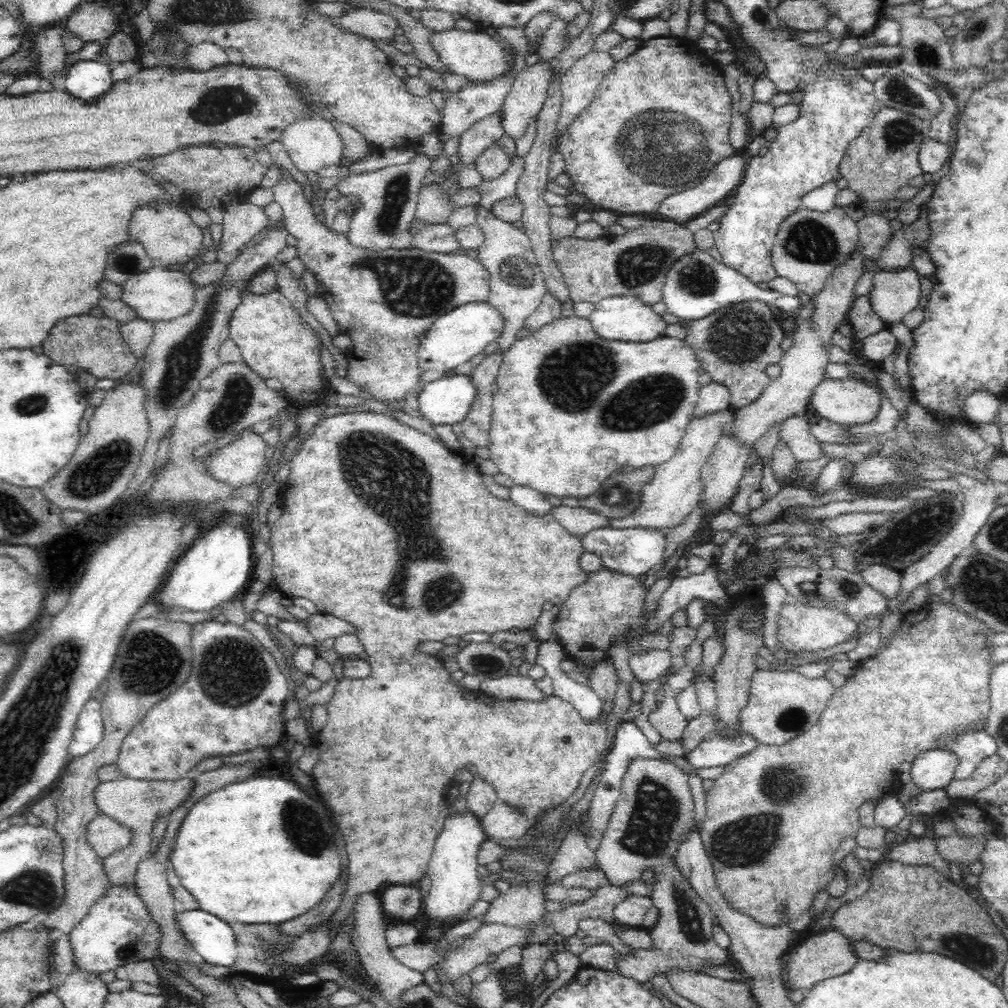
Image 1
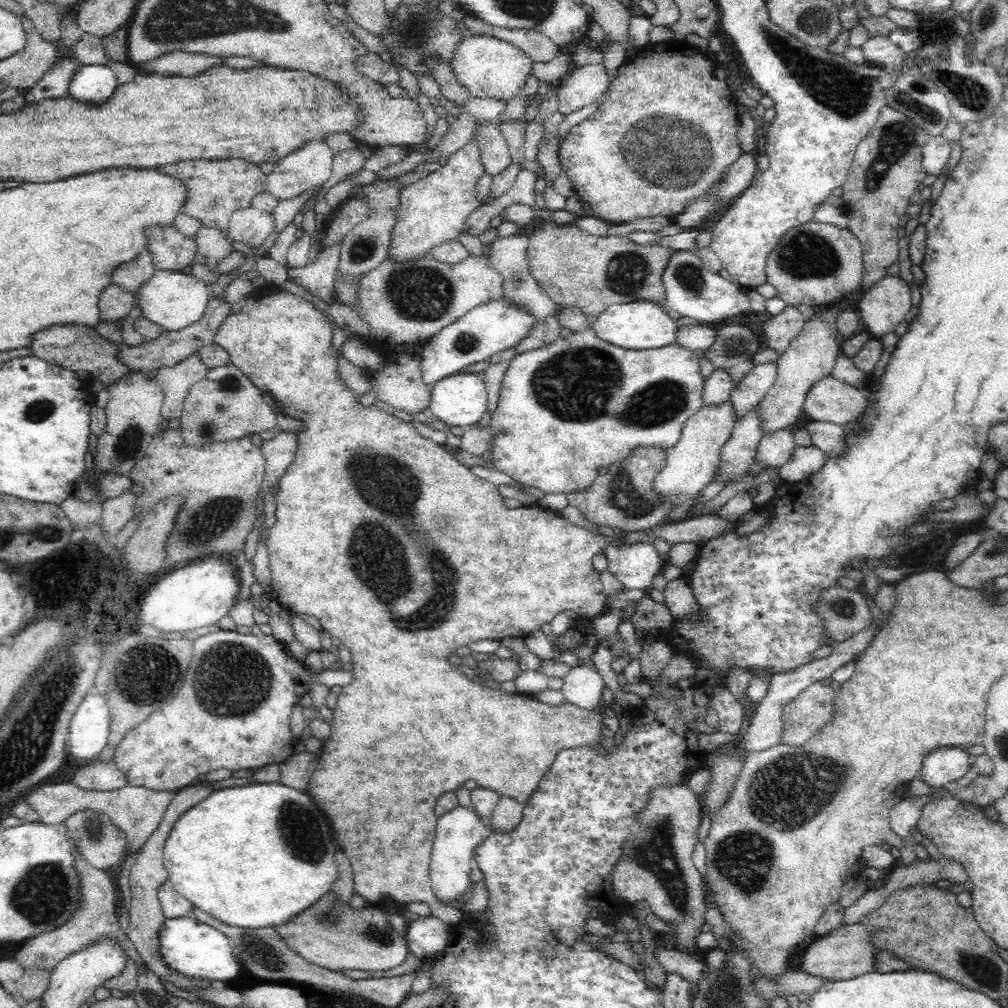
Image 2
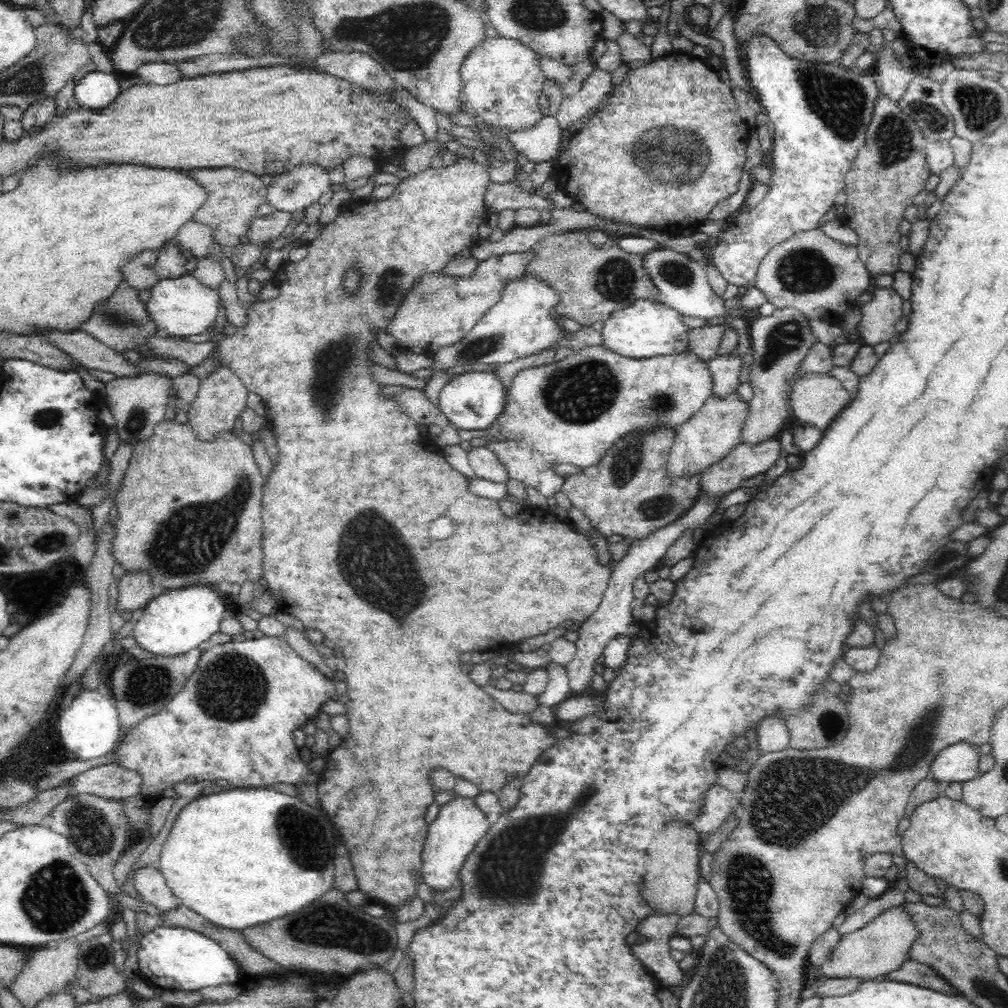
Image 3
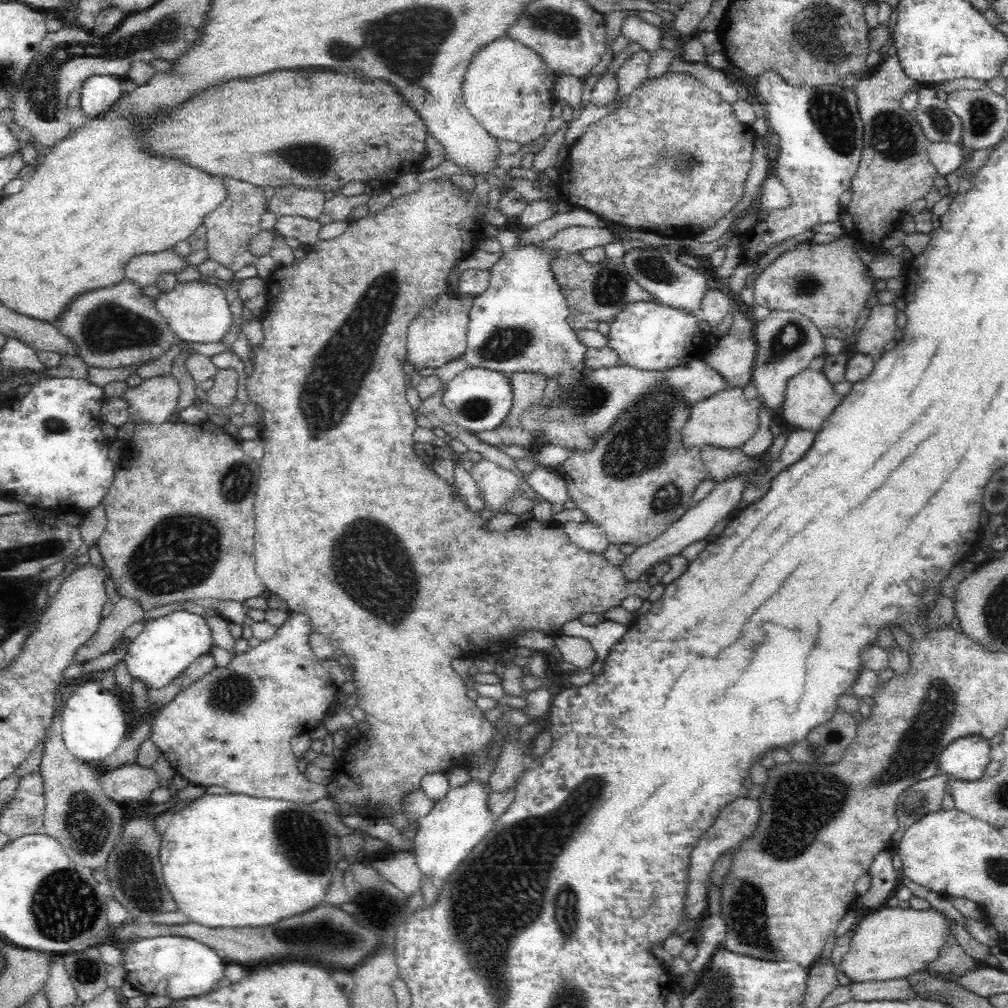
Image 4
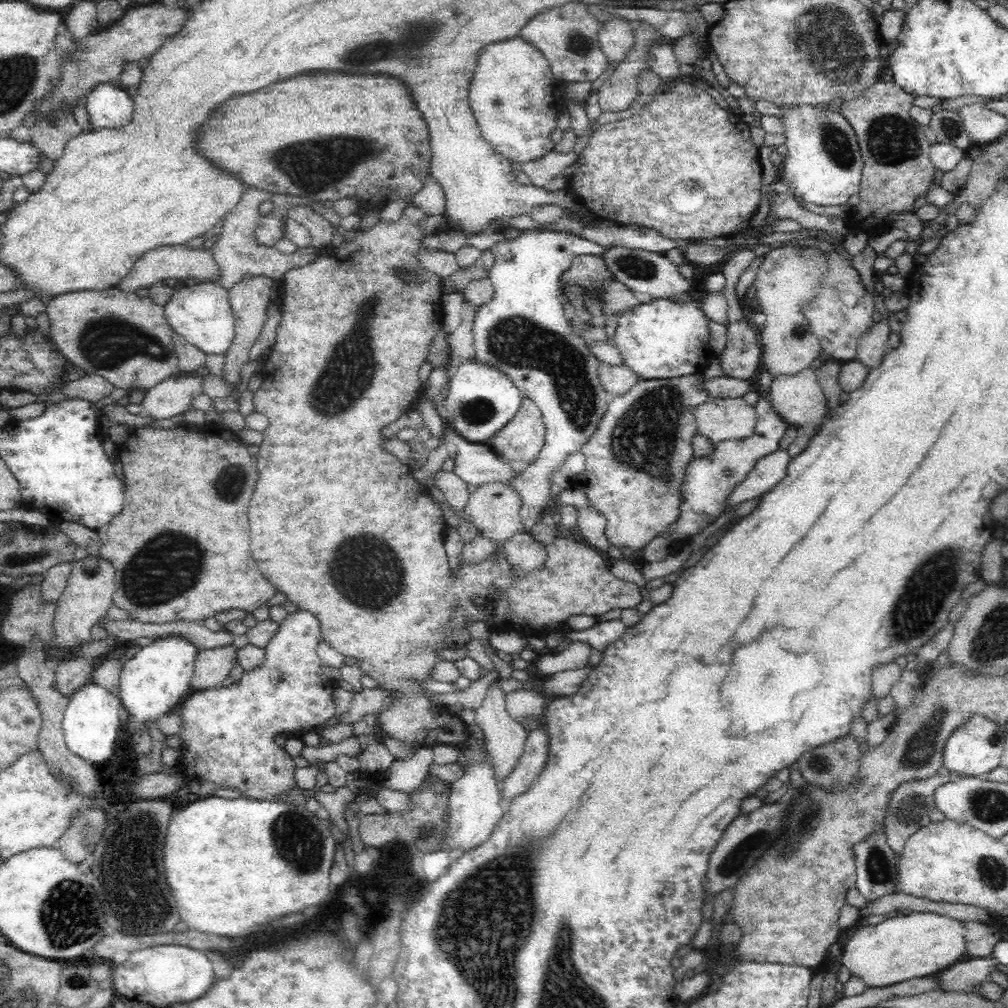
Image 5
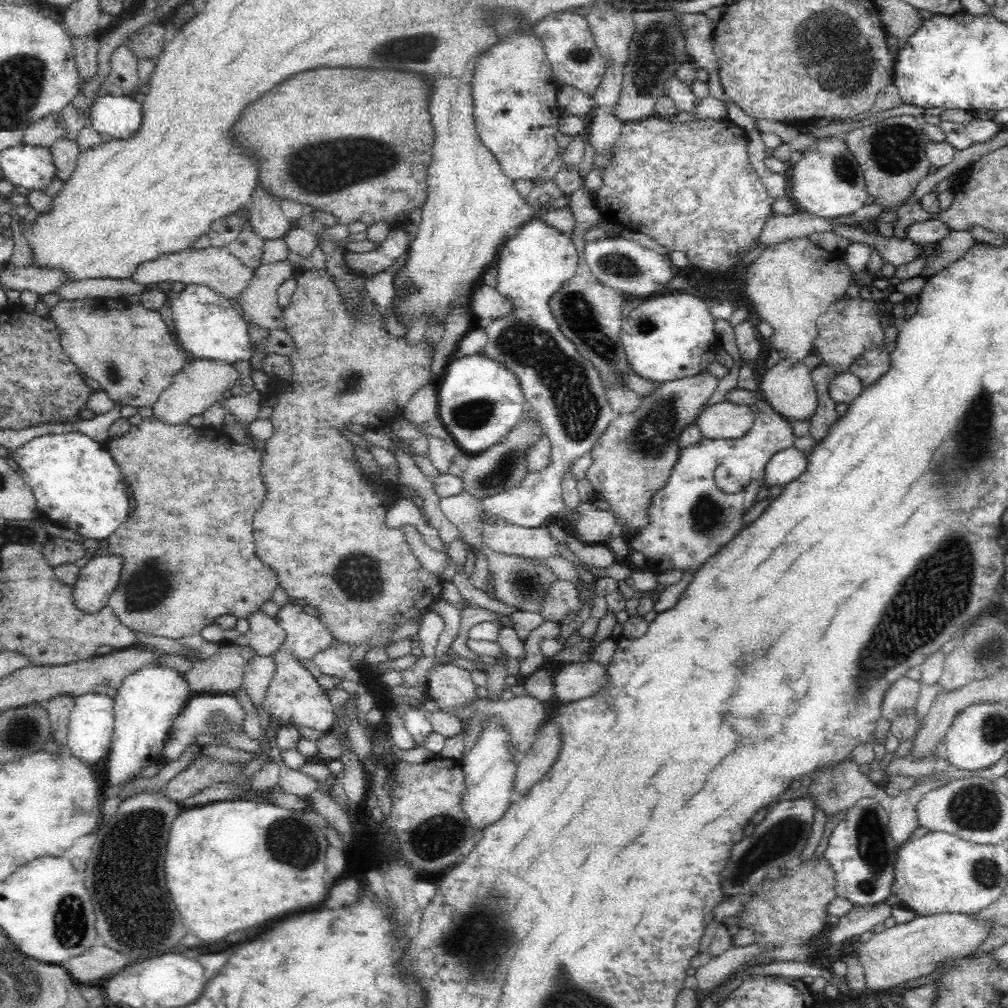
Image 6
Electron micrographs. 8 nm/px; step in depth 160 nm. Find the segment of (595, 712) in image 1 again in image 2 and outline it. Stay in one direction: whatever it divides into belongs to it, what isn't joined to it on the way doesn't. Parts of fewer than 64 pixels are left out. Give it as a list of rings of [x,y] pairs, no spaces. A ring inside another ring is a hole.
[[[584,663],[571,668],[563,678],[561,692],[566,703],[570,703],[584,710],[596,711],[604,707],[602,703],[602,690],[604,680],[594,666]]]

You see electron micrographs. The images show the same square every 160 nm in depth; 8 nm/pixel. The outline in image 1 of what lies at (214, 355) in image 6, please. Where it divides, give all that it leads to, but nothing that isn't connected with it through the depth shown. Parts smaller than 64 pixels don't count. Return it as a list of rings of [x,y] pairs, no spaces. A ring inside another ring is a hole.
[[[155,264],[144,272],[133,274],[126,282],[121,284],[120,296],[137,314],[138,317],[168,321],[171,318],[183,315],[193,305],[193,292],[196,286],[192,286],[189,275],[180,271],[170,271],[160,264]]]

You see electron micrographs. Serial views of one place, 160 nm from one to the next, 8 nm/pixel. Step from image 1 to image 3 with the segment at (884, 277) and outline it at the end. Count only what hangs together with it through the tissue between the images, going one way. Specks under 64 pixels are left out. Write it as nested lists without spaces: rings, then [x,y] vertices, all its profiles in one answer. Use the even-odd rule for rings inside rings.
[[[894,287],[872,288],[871,300],[861,306],[862,318],[858,326],[859,340],[870,346],[890,340],[897,333],[894,325],[903,315],[903,298]]]

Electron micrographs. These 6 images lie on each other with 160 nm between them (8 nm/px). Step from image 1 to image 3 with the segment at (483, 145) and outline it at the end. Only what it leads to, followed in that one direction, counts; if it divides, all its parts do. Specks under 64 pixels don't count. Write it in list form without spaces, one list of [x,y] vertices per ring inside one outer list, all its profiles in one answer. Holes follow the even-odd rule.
[[[472,156],[458,157],[454,164],[441,168],[428,168],[424,172],[411,174],[398,184],[394,192],[386,199],[368,200],[365,204],[351,200],[346,203],[339,216],[325,225],[315,240],[307,245],[304,260],[296,263],[284,263],[274,272],[271,281],[280,288],[280,294],[271,300],[256,301],[245,308],[246,320],[242,328],[236,329],[232,336],[225,336],[216,344],[216,352],[222,365],[232,370],[250,393],[259,395],[268,410],[265,415],[271,430],[277,437],[278,462],[268,474],[263,484],[262,520],[264,520],[264,548],[262,574],[268,581],[269,592],[277,602],[278,610],[295,614],[306,628],[320,630],[324,638],[333,641],[342,648],[345,658],[348,702],[344,704],[349,727],[341,742],[336,745],[325,759],[325,765],[317,780],[317,798],[322,811],[329,818],[338,840],[350,853],[359,890],[369,901],[380,899],[385,906],[394,909],[416,897],[416,890],[423,881],[423,851],[428,834],[426,810],[438,794],[436,785],[432,784],[430,774],[434,770],[446,770],[455,778],[464,778],[476,784],[480,793],[498,793],[508,782],[522,782],[532,770],[540,754],[551,746],[558,744],[560,737],[552,726],[534,722],[528,713],[512,712],[484,688],[478,686],[469,674],[461,669],[460,655],[466,651],[486,651],[484,637],[496,638],[498,644],[519,644],[522,640],[546,634],[567,619],[574,623],[584,622],[603,599],[612,570],[602,566],[598,561],[598,545],[605,545],[611,560],[619,561],[626,556],[636,539],[623,537],[620,542],[606,542],[605,539],[578,533],[568,521],[557,520],[550,510],[524,509],[516,516],[508,517],[502,512],[498,500],[490,500],[470,492],[470,478],[451,467],[442,449],[424,437],[418,430],[419,424],[407,414],[400,412],[390,398],[382,396],[381,387],[370,379],[366,343],[373,339],[374,332],[385,332],[385,324],[401,303],[403,294],[424,271],[426,273],[443,272],[444,265],[451,256],[458,255],[464,248],[472,248],[478,240],[478,227],[485,224],[487,212],[484,206],[485,190],[488,186],[488,168],[480,166]],[[352,263],[362,265],[364,278],[360,292],[356,296],[347,296],[342,290],[340,277],[345,268]],[[432,528],[438,532],[432,538]],[[390,556],[390,558],[388,558]],[[438,580],[438,582],[436,582]],[[416,582],[416,584],[414,584]]]

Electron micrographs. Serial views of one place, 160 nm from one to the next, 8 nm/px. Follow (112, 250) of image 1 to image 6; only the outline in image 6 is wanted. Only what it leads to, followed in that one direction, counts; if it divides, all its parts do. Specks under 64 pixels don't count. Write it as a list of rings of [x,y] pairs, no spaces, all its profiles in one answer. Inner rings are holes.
[[[186,247],[178,252],[161,254],[156,260],[143,262],[138,265],[131,279],[138,284],[152,284],[153,282],[183,282],[185,285],[206,285],[222,293],[230,301],[237,300],[239,292],[250,282],[253,270],[244,266],[236,257],[232,256],[227,247],[206,247],[197,249]]]

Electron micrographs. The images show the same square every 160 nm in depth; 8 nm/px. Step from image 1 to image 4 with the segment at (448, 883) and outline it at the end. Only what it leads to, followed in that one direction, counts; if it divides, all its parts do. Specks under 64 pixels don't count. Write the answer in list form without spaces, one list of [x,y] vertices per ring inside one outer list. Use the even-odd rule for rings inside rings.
[[[470,780],[466,785],[451,790],[434,805],[434,808],[419,818],[420,828],[414,837],[415,861],[424,879],[432,876],[445,881],[481,842],[493,827],[493,818],[487,807],[491,790]]]

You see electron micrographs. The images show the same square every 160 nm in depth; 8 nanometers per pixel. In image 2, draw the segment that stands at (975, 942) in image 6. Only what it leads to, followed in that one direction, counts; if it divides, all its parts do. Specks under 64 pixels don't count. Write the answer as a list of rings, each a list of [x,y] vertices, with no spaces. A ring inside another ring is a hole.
[[[842,924],[822,937],[815,937],[809,946],[804,948],[801,956],[801,972],[810,976],[837,981],[856,978],[862,974],[874,971],[873,954],[876,946],[869,943],[869,928],[858,924]]]

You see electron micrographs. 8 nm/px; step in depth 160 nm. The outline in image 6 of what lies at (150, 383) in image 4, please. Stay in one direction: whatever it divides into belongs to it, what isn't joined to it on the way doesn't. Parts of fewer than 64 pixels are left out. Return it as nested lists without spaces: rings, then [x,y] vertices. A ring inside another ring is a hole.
[[[194,359],[176,374],[172,384],[160,392],[158,400],[151,407],[153,415],[168,425],[186,423],[192,416],[202,414],[206,409],[224,396],[225,391],[237,386],[241,378],[238,370],[230,363],[210,361],[207,359]]]

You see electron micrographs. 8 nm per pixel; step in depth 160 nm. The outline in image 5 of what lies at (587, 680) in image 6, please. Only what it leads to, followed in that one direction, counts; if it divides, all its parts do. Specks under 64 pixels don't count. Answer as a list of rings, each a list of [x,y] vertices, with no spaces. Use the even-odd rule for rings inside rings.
[[[588,664],[582,668],[574,668],[574,670],[564,670],[564,672],[555,672],[549,675],[539,687],[536,688],[545,697],[563,697],[571,696],[578,692],[578,688],[587,682],[593,667]]]

